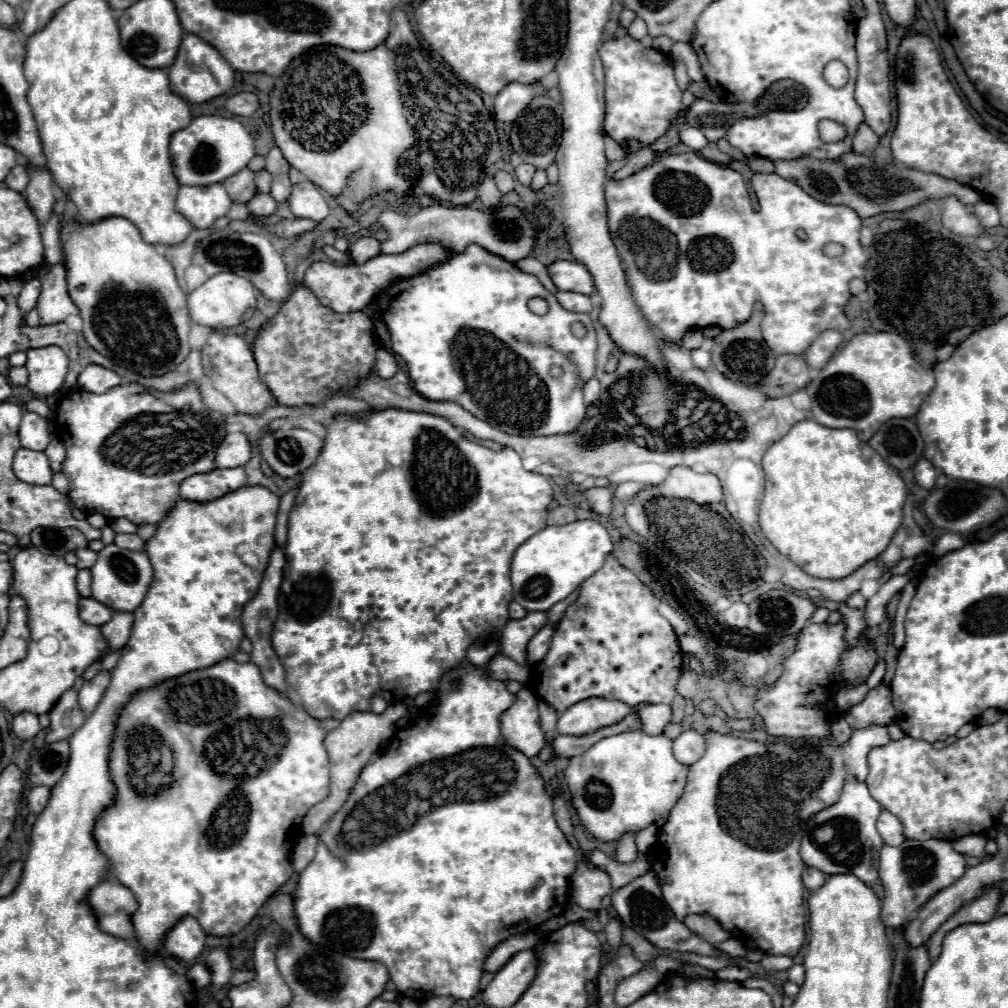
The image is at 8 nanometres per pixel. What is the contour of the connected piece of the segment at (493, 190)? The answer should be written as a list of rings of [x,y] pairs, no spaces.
[[[486,176],[486,180],[480,184],[478,196],[480,196],[482,204],[486,208],[490,208],[490,210],[494,210],[494,208],[498,208],[502,204],[502,194],[498,192],[498,188],[496,188],[496,184],[494,184],[494,180],[490,176]]]

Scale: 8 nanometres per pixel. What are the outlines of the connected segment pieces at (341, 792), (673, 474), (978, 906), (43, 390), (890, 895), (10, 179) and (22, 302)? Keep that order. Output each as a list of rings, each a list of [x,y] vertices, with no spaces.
[[[396,702],[396,704],[388,706],[386,712],[380,714],[380,716],[374,714],[374,712],[354,712],[346,720],[342,720],[336,730],[326,734],[324,746],[328,750],[328,758],[330,758],[330,766],[332,766],[330,768],[330,796],[306,810],[306,814],[302,818],[302,832],[306,836],[320,832],[322,826],[334,816],[334,812],[338,812],[338,808],[342,808],[342,804],[346,802],[346,796],[350,794],[350,788],[356,784],[362,768],[376,754],[380,742],[394,734],[392,724],[398,722],[400,718],[408,716],[408,714],[410,714],[410,710],[408,710],[408,706],[404,702]]]
[[[684,466],[672,468],[664,484],[646,488],[646,500],[654,500],[654,496],[694,500],[694,504],[702,504],[702,508],[710,508],[710,512],[726,512],[720,480],[714,474],[698,474],[692,468]]]
[[[986,890],[982,896],[978,896],[976,900],[972,900],[970,904],[964,904],[954,916],[950,916],[936,932],[934,936],[930,936],[930,942],[928,942],[928,950],[930,950],[930,956],[936,958],[940,954],[940,946],[942,946],[942,940],[944,936],[952,930],[952,928],[958,928],[962,924],[982,924],[982,922],[988,922],[994,918],[996,914],[996,908],[998,908],[998,902],[1000,902],[1000,892],[998,890]]]
[[[46,346],[46,348],[32,348],[28,350],[28,388],[40,396],[48,398],[54,392],[58,392],[64,384],[66,372],[68,372],[68,356],[58,346]]]
[[[906,840],[900,846],[884,846],[880,852],[880,880],[886,892],[882,922],[888,930],[900,928],[938,890],[954,884],[966,870],[964,854],[956,852],[948,840]]]
[[[18,164],[18,166],[14,166],[14,168],[10,170],[10,174],[6,176],[4,182],[10,184],[10,188],[14,188],[14,190],[24,192],[26,186],[28,186],[28,180],[30,180],[30,176],[28,176],[28,168],[26,168],[24,164]]]
[[[34,278],[34,280],[28,280],[28,282],[24,284],[20,296],[18,296],[18,308],[20,308],[20,312],[22,312],[22,324],[26,322],[28,312],[36,306],[38,296],[40,296],[40,280],[36,280],[36,278]]]

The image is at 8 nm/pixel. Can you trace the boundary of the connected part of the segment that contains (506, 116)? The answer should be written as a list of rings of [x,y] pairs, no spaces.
[[[512,82],[500,94],[494,96],[494,110],[500,122],[514,122],[516,116],[530,104],[534,96],[546,94],[546,86],[542,82],[522,84]]]

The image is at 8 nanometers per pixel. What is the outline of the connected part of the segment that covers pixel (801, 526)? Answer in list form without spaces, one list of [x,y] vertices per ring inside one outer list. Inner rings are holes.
[[[800,420],[798,424],[794,424],[790,428],[790,432],[784,438],[774,442],[766,450],[766,454],[762,458],[762,468],[766,472],[766,492],[764,492],[764,498],[760,504],[760,528],[780,554],[788,556],[792,562],[796,562],[800,568],[804,568],[814,578],[844,578],[844,576],[852,574],[856,568],[860,568],[868,560],[880,556],[886,550],[886,546],[890,544],[894,532],[902,524],[902,508],[906,502],[904,480],[900,478],[900,474],[894,468],[890,468],[890,464],[886,464],[882,460],[882,456],[878,456],[878,452],[874,452],[874,448],[870,448],[866,442],[862,442],[854,430],[834,430],[834,428],[824,428],[816,420]]]

